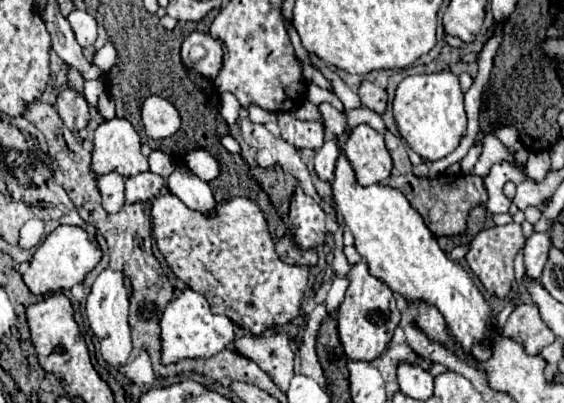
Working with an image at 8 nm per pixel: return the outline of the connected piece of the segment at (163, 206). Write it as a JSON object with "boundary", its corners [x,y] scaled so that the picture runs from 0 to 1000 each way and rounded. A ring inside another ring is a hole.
{"boundary":[[[291,481],[273,491],[270,501],[270,581],[298,650],[301,670],[330,700],[340,720],[362,730],[376,759],[379,779],[394,779],[408,789],[415,804],[433,814],[436,824],[461,834],[475,814],[504,809],[532,774],[532,749],[539,739],[539,715],[546,705],[550,665],[546,660],[511,660],[486,625],[486,600],[475,576],[472,541],[465,536],[454,501],[443,491],[422,486],[397,506],[387,506],[379,536],[362,536],[355,526],[337,521],[316,486]]]}

